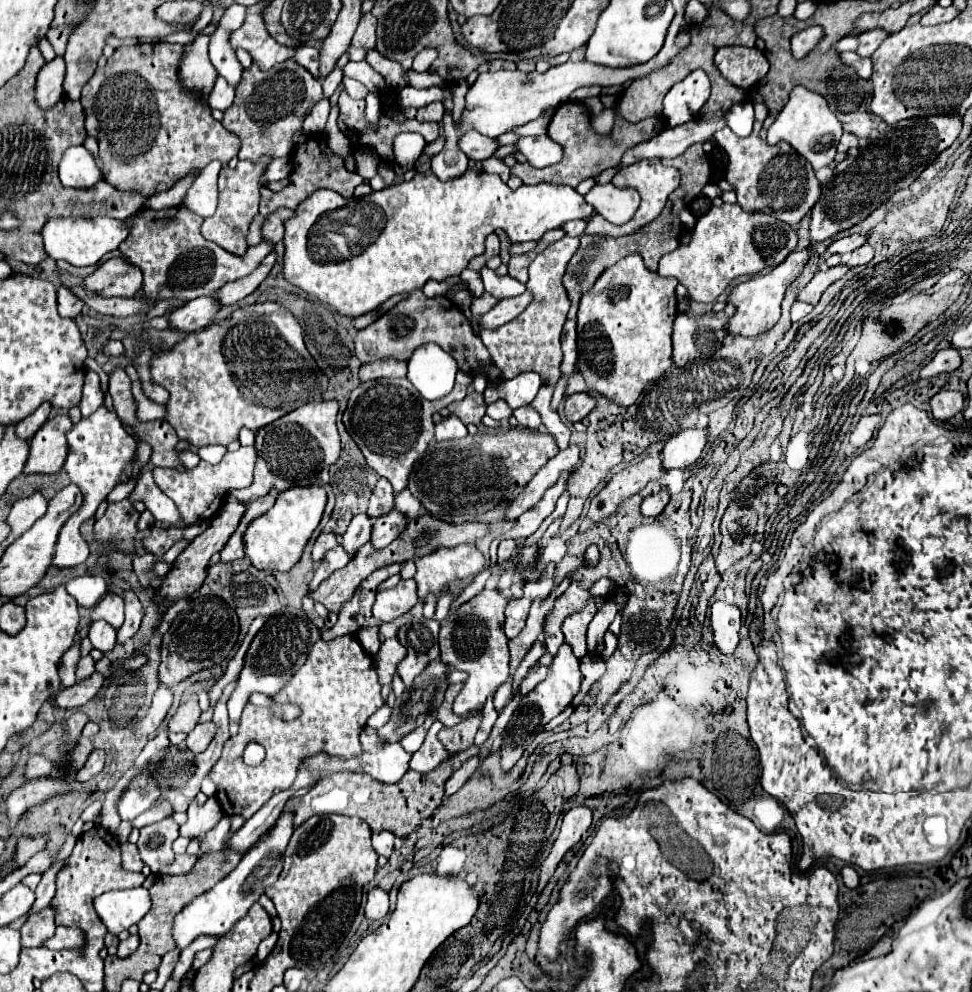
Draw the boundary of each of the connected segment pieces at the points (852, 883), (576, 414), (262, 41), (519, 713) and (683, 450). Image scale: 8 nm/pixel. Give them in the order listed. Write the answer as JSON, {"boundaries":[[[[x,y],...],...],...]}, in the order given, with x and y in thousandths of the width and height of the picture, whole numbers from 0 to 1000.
{"boundaries":[[[[869,872],[869,874],[865,876],[865,884],[867,884],[869,894],[873,894],[873,896],[882,896],[882,894],[884,894],[884,882],[882,882],[882,878],[880,878],[878,874]]],[[[592,396],[581,404],[581,420],[585,424],[598,424],[614,410],[614,402],[606,396]]],[[[269,1],[260,7],[256,7],[256,17],[250,21],[250,25],[238,35],[240,49],[250,47],[258,53],[260,61],[266,66],[266,70],[275,72],[285,64],[295,61],[301,51],[289,43],[285,43],[277,31],[273,29],[271,11],[277,7],[279,1]]],[[[583,648],[577,650],[573,662],[569,664],[567,670],[567,678],[565,682],[555,689],[544,701],[540,701],[534,709],[534,713],[530,715],[530,719],[526,721],[526,727],[520,733],[520,741],[517,741],[517,751],[513,755],[515,759],[515,773],[517,777],[526,777],[528,771],[536,765],[536,761],[540,759],[540,755],[546,751],[546,743],[552,741],[555,737],[559,737],[559,733],[571,723],[575,721],[585,709],[587,705],[594,701],[596,697],[596,686],[598,686],[598,678],[596,678],[596,664],[592,664],[592,660],[587,660],[587,656],[583,654]]],[[[707,432],[690,441],[680,455],[680,469],[688,473],[707,473],[711,471],[727,447],[727,432]]]]}

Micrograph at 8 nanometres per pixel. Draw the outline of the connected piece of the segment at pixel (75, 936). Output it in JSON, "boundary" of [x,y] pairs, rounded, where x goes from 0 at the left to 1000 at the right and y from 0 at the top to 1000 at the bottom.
{"boundary":[[[59,934],[57,945],[48,949],[48,957],[85,957],[87,941],[79,934]]]}

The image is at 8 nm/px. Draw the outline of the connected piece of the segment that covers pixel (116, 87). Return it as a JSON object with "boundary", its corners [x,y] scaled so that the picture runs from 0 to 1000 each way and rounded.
{"boundary":[[[143,43],[137,47],[124,45],[110,59],[110,66],[98,72],[83,92],[87,130],[90,136],[98,138],[102,144],[106,180],[122,193],[137,193],[147,199],[172,193],[188,178],[207,172],[219,160],[236,164],[248,150],[246,138],[221,122],[215,108],[209,108],[186,90],[182,82],[182,64],[188,49],[188,45],[174,43]]]}

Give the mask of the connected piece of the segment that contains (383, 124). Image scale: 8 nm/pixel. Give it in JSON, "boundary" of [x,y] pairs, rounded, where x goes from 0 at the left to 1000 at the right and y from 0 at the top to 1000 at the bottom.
{"boundary":[[[355,91],[349,97],[348,106],[350,116],[347,120],[347,126],[349,126],[351,134],[361,142],[363,150],[384,148],[384,150],[388,152],[388,156],[390,156],[392,160],[396,160],[396,162],[404,162],[404,142],[400,142],[400,140],[404,140],[408,134],[429,132],[429,134],[433,134],[433,136],[437,138],[437,142],[448,142],[448,140],[452,138],[452,126],[450,126],[450,124],[429,124],[429,120],[421,120],[421,122],[417,120],[415,124],[406,122],[406,120],[402,118],[402,114],[400,114],[400,110],[404,110],[404,108],[402,108],[402,96],[394,96],[394,100],[392,100],[394,110],[392,110],[392,116],[390,116],[388,126],[380,126],[380,124],[376,122],[376,102],[363,102],[363,99],[359,98]]]}

